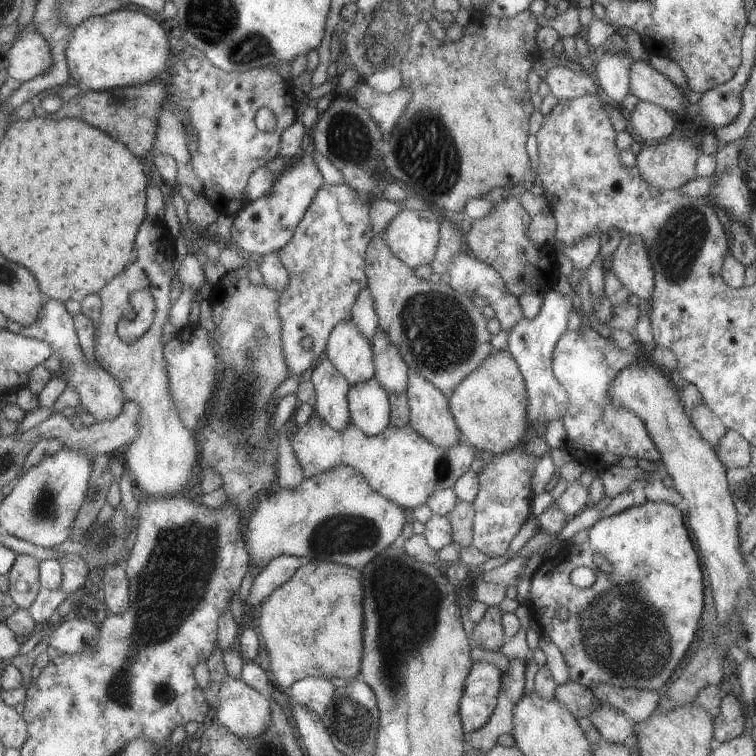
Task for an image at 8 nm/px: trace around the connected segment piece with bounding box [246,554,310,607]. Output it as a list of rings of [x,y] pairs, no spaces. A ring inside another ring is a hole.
[[[284,555],[275,557],[267,563],[260,574],[256,576],[246,604],[256,607],[268,599],[282,584],[285,584],[298,568],[306,565],[310,560],[303,557]]]

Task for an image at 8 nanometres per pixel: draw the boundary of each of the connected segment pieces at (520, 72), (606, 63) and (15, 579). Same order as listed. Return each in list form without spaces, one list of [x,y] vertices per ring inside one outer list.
[[[529,9],[514,18],[498,18],[481,11],[474,12],[464,30],[462,40],[442,42],[433,36],[425,21],[414,26],[409,52],[400,63],[403,85],[412,90],[413,98],[397,123],[398,128],[389,136],[390,152],[383,158],[392,177],[442,215],[464,213],[470,200],[482,199],[495,188],[512,189],[519,185],[531,194],[545,194],[537,174],[532,172],[526,150],[535,110],[527,77],[541,54],[537,46],[538,20]]]
[[[628,51],[621,54],[604,53],[603,56],[595,58],[593,75],[597,84],[602,87],[602,90],[611,98],[612,103],[620,106],[630,91],[630,66],[633,62]]]
[[[18,555],[7,575],[10,579],[9,596],[17,608],[30,609],[42,589],[39,580],[40,561],[31,555]]]

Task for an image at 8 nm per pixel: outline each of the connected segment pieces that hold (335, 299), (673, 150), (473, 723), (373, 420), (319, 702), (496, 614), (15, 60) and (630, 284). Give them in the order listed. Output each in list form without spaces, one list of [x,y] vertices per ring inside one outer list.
[[[349,185],[321,186],[312,204],[298,224],[293,238],[277,256],[289,275],[289,284],[279,296],[279,316],[283,329],[283,354],[289,367],[289,376],[304,375],[325,353],[330,334],[341,323],[351,320],[351,311],[360,292],[367,288],[365,274],[366,250],[373,238],[370,205],[359,198],[359,193]]]
[[[682,136],[670,142],[643,144],[637,156],[638,171],[658,189],[680,189],[694,181],[700,148]]]
[[[485,661],[473,662],[460,702],[465,734],[479,730],[492,717],[502,689],[503,674],[494,664]]]
[[[373,377],[349,386],[347,395],[351,422],[367,436],[383,434],[389,428],[391,405],[389,395]]]
[[[307,677],[297,681],[286,689],[289,698],[299,706],[313,711],[318,717],[328,711],[332,696],[336,693],[337,687],[330,679],[323,677]]]
[[[498,605],[488,607],[482,621],[473,629],[472,641],[488,651],[499,651],[507,641],[502,616],[503,611]]]
[[[34,30],[19,33],[7,57],[9,76],[21,84],[45,74],[54,65],[48,42]]]
[[[624,237],[613,256],[611,270],[630,292],[632,299],[650,302],[655,288],[655,275],[643,241],[639,237]]]

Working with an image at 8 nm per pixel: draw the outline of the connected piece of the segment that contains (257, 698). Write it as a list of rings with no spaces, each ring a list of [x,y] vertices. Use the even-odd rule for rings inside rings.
[[[226,676],[213,718],[239,738],[256,737],[271,723],[271,702],[244,679]]]

